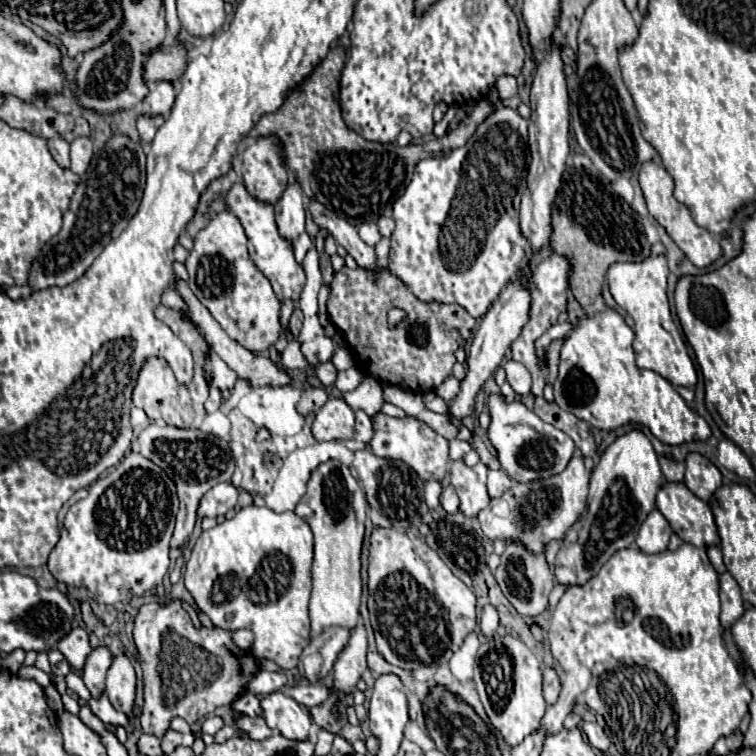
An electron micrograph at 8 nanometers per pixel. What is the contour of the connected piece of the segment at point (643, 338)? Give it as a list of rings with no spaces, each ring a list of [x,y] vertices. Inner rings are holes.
[[[649,257],[641,263],[613,263],[607,271],[607,283],[613,299],[635,321],[633,349],[637,357],[637,367],[659,373],[675,387],[693,389],[697,383],[697,373],[687,353],[687,345],[671,317],[667,299],[667,277],[669,269],[665,257]]]

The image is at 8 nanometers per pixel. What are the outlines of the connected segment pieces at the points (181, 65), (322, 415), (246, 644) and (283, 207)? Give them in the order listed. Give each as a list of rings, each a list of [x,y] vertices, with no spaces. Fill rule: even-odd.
[[[175,43],[171,53],[163,53],[163,49],[157,49],[149,61],[145,63],[145,81],[153,83],[153,81],[175,81],[181,77],[181,73],[185,71],[185,49],[183,45]]]
[[[331,397],[313,421],[313,435],[317,441],[353,439],[355,433],[355,409],[341,397]]]
[[[237,629],[237,631],[231,633],[231,637],[233,637],[233,643],[235,643],[239,649],[249,651],[251,645],[253,645],[253,633],[251,633],[249,629]]]
[[[297,181],[289,183],[273,207],[281,235],[295,241],[305,231],[305,205],[301,185]]]

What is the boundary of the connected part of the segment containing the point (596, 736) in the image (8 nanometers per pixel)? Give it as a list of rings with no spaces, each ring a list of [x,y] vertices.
[[[583,723],[583,731],[589,737],[589,743],[593,747],[597,747],[599,751],[607,751],[609,749],[609,739],[607,739],[605,731],[597,723]]]

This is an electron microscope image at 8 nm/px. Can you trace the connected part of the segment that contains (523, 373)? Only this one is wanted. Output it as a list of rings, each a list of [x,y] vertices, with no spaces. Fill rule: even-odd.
[[[503,361],[503,369],[507,371],[507,383],[519,397],[527,397],[531,393],[531,375],[517,361]]]

